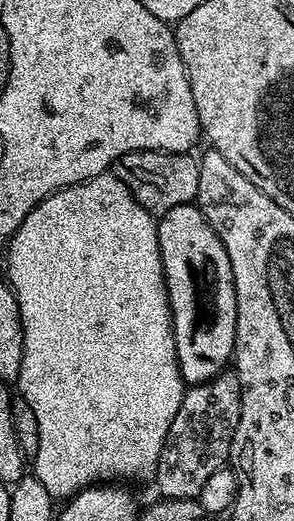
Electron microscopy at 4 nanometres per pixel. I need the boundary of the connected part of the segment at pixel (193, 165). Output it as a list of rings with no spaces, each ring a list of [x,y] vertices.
[[[132,151],[115,160],[111,174],[119,177],[127,189],[154,217],[167,214],[184,203],[193,203],[199,189],[199,162],[189,153],[167,151]]]

